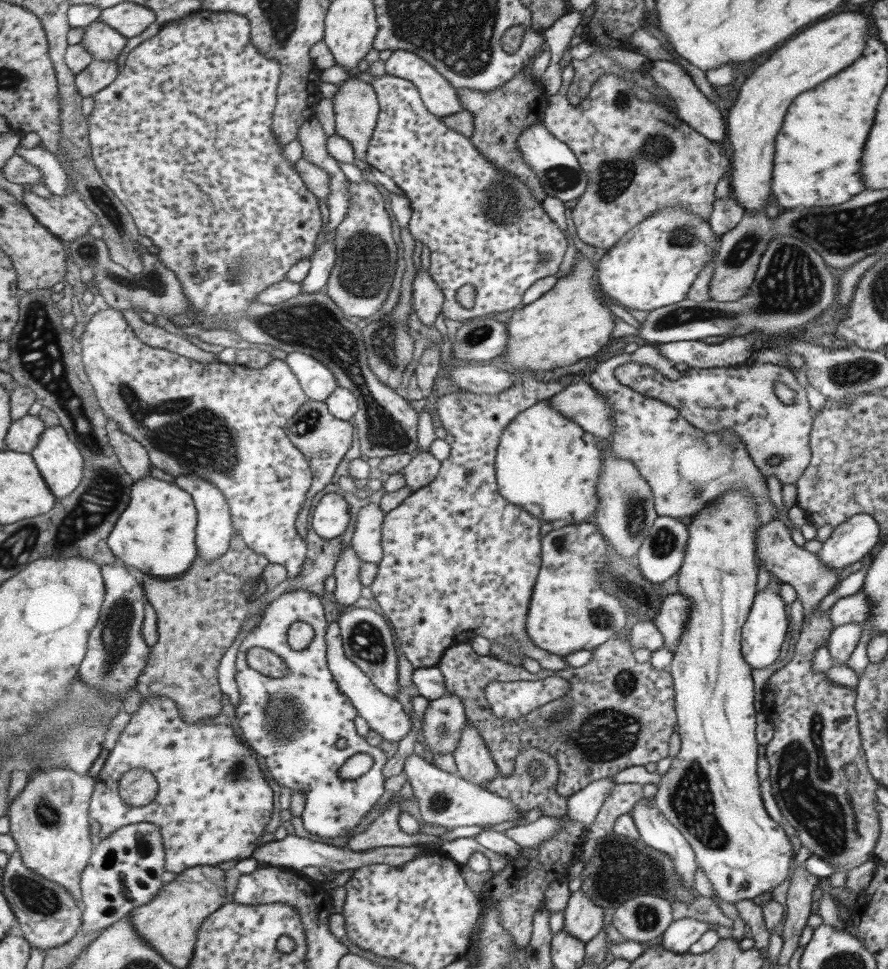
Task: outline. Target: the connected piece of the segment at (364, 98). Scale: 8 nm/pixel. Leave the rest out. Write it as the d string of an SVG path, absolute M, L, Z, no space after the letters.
M351 77L342 82L341 92L334 103L335 132L350 140L355 147L356 158L368 164L368 148L380 116L380 100L372 83Z

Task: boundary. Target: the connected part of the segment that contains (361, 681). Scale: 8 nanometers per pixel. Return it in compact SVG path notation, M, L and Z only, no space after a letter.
M339 620L328 625L328 665L332 670L340 689L351 698L351 702L358 708L360 716L369 724L369 727L380 736L391 742L401 742L412 730L413 722L409 713L405 712L403 704L392 695L385 694L377 688L376 683L357 666L353 659L345 654L342 630Z

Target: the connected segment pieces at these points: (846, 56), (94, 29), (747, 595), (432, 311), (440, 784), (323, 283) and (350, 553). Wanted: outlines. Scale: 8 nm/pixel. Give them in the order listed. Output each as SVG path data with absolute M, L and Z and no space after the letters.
M843 12L831 16L785 42L739 86L737 100L728 112L726 129L733 150L729 171L731 197L744 212L763 213L765 205L773 202L770 189L773 138L783 122L787 104L791 104L797 94L851 66L863 52L867 32L869 26L863 14Z
M98 18L85 28L85 37L82 46L88 50L94 59L101 61L113 61L119 58L119 54L129 44L129 38L120 34L120 31L109 26L103 19Z
M728 490L722 494L714 502L710 502L707 507L703 507L697 515L693 515L691 522L687 528L687 541L685 546L685 553L683 562L679 566L677 572L677 592L686 596L686 601L690 602L690 613L688 622L684 626L684 631L679 637L679 643L673 651L672 660L668 664L666 670L672 676L672 685L674 688L674 711L676 714L677 734L680 738L680 748L672 757L670 767L659 778L657 784L657 792L653 794L653 798L649 798L650 804L654 806L664 817L667 822L670 822L689 843L689 846L694 852L694 861L696 866L701 868L705 878L711 884L713 896L716 900L721 902L730 902L735 904L738 900L751 900L754 896L759 896L763 892L770 892L775 888L786 876L789 866L792 864L794 857L791 849L791 841L784 833L783 827L779 826L769 815L765 812L760 793L757 775L755 774L755 761L757 760L757 741L754 735L754 728L756 727L757 713L753 709L753 683L751 681L751 668L745 664L745 660L741 657L741 629L748 615L750 606L753 602L753 597L757 592L757 574L758 566L757 549L755 549L755 542L757 542L757 528L761 528L761 523L757 519L757 512L755 512L755 504L752 498L742 490Z
M419 269L414 280L414 311L424 325L435 324L437 316L444 312L446 296L432 274Z
M417 751L404 762L404 772L414 796L418 800L420 814L427 823L447 829L459 826L493 826L501 822L516 822L522 812L508 799L483 790L456 773L447 773L423 759Z
M334 239L323 243L312 256L310 273L302 282L303 293L313 294L325 290L337 262Z
M353 544L341 552L339 562L336 564L335 579L336 589L334 596L343 610L353 607L355 602L361 598L363 592L363 581L361 581L362 560L353 549Z

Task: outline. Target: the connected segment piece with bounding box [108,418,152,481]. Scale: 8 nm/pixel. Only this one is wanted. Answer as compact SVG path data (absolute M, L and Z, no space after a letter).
M109 418L108 431L112 445L129 474L136 481L149 476L152 460L145 446L137 442L131 434L127 434L116 419Z

